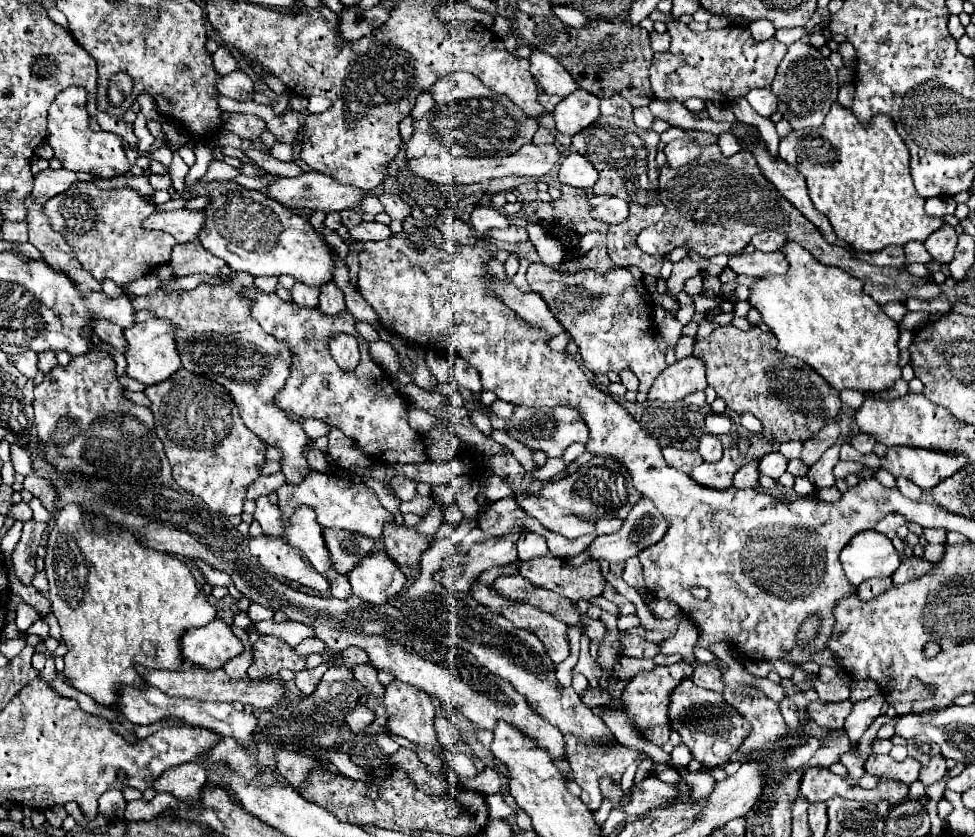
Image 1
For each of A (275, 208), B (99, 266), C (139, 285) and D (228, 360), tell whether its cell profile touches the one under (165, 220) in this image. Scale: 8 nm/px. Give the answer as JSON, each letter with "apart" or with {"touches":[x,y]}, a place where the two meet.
{"A":{"touches":[202,224]},"B":{"touches":[157,230]},"C":"apart","D":"apart"}

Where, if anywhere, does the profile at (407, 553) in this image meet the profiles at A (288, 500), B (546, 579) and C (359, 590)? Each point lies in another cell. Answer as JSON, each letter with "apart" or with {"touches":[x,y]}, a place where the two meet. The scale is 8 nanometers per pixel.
{"A":{"touches":[384,526]},"B":"apart","C":{"touches":[392,560]}}

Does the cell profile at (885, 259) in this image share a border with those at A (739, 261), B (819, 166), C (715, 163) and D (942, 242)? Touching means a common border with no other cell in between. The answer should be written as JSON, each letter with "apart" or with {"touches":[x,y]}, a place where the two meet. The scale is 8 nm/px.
{"A":"apart","B":{"touches":[879,249]},"C":{"touches":[872,264]},"D":"apart"}

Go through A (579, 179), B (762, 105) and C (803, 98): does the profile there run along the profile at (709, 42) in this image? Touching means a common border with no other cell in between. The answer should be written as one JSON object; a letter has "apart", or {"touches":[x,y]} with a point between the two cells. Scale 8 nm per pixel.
{"A":"apart","B":{"touches":[756,88]},"C":{"touches":[778,66]}}

